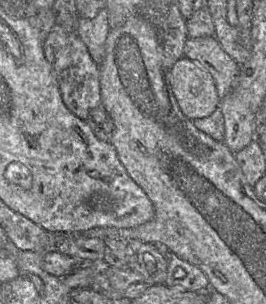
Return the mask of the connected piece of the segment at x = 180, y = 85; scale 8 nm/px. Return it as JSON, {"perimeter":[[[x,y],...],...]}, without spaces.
{"perimeter":[[[182,57],[173,64],[170,85],[180,110],[192,121],[210,116],[219,107],[214,79],[189,58]]]}

